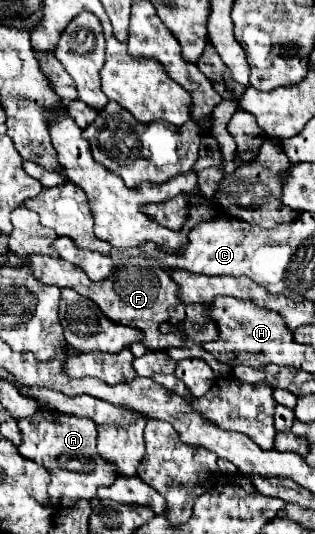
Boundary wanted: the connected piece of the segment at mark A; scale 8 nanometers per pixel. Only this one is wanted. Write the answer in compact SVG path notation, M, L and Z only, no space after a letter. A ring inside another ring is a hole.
M47 412L31 416L31 420L19 420L23 440L19 444L19 452L25 458L33 458L37 454L37 462L41 462L49 474L49 502L55 512L71 512L79 500L97 498L97 490L103 486L111 486L117 478L115 468L107 464L97 452L97 424L93 420L79 420L75 416L61 416L61 420L51 420ZM89 470L89 472L79 472Z

